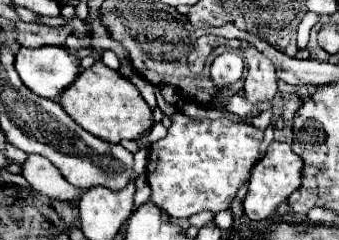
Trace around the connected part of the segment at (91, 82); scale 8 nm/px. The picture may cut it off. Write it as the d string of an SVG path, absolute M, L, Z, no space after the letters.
M95 61L89 69L83 69L77 79L67 89L63 89L57 101L63 105L63 109L67 109L73 121L109 143L119 143L121 139L137 139L153 125L153 113L141 97L139 89L101 61Z

